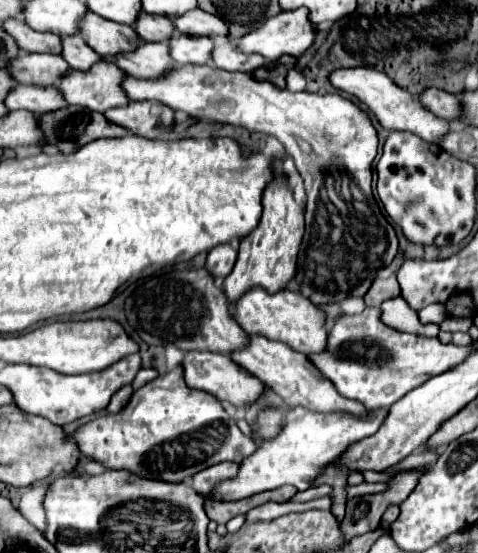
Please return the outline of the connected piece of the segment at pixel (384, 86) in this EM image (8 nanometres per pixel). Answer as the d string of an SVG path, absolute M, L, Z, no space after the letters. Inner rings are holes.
M352 67L352 69L336 69L330 73L330 83L340 89L346 91L354 97L358 97L358 101L362 101L380 121L382 127L386 129L396 129L396 131L410 131L414 135L420 135L424 141L428 143L438 143L440 137L444 133L448 133L450 125L444 119L434 117L430 111L426 111L418 99L414 99L412 93L408 93L406 89L398 87L386 73L380 73L376 69L368 69L368 67Z

